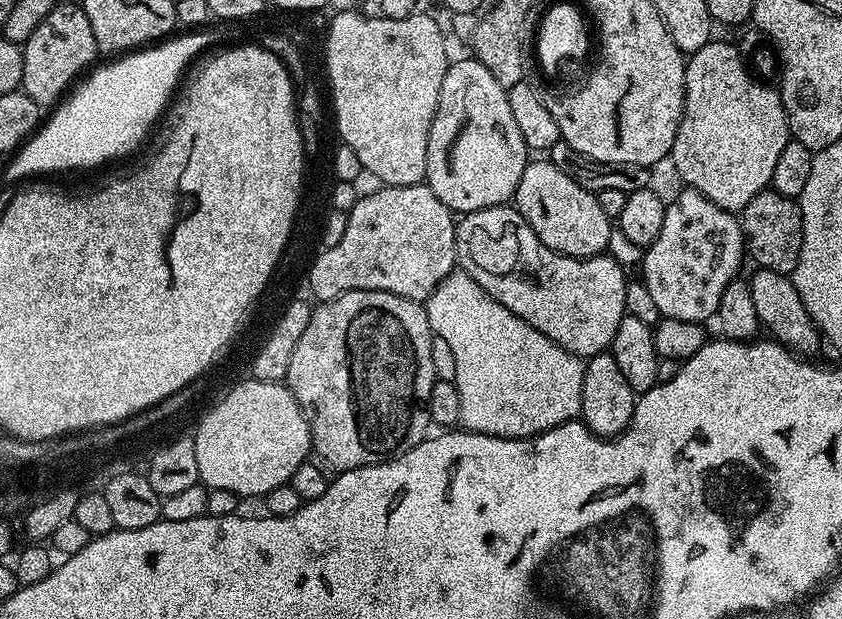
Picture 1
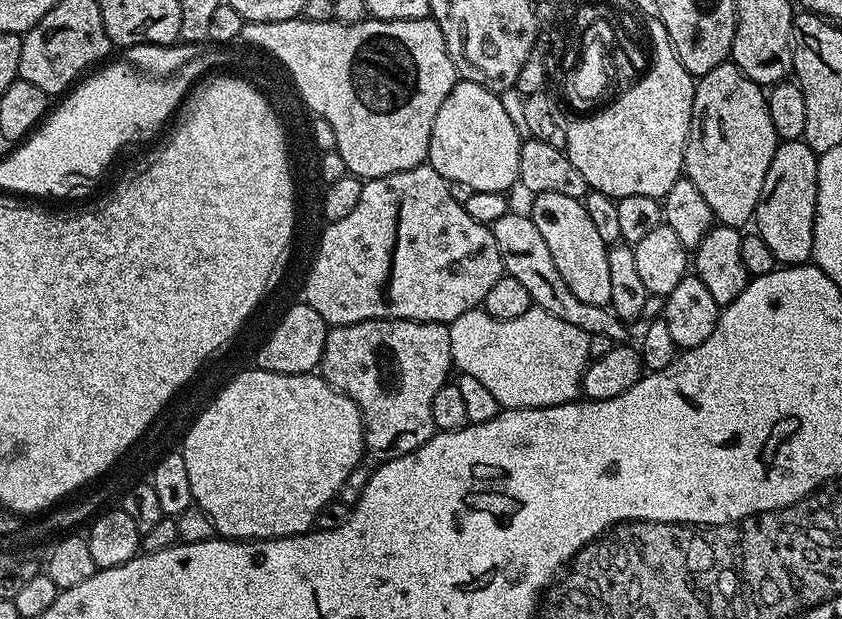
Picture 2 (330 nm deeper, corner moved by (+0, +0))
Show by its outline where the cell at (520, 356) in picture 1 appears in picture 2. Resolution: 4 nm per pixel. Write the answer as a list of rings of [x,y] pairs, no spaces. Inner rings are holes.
[[[535,306],[528,307],[518,318],[499,320],[483,307],[471,308],[466,314],[448,325],[450,330],[450,354],[452,363],[463,375],[478,378],[490,394],[505,408],[549,408],[559,404],[571,404],[581,395],[584,370],[590,363],[589,335],[560,318]]]

